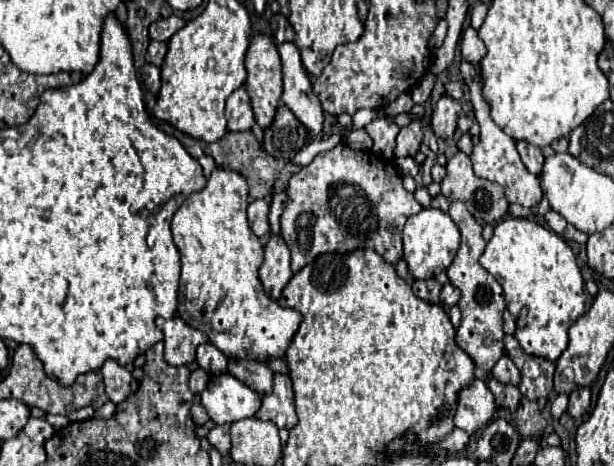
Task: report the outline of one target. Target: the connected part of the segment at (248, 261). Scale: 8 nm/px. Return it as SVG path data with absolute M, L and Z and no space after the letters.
M215 168L201 192L187 196L175 212L171 230L181 254L181 318L205 332L229 360L283 358L303 316L269 298L259 280L263 244L247 222L247 182L239 172Z

